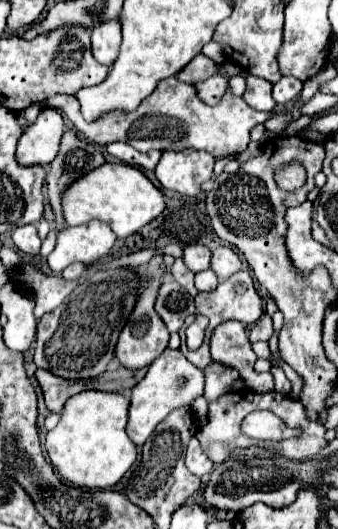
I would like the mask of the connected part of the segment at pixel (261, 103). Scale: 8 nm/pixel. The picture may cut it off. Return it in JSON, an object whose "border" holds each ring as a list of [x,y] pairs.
{"border":[[[254,75],[246,77],[246,91],[244,91],[242,99],[258,111],[268,111],[270,113],[276,107],[274,99],[272,99],[272,83],[266,81],[266,79],[254,77]]]}

